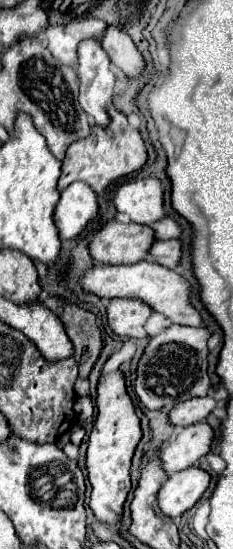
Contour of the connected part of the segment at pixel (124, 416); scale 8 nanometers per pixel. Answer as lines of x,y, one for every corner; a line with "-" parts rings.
119,370
103,374
97,386
97,418
93,430
89,432
87,470
89,470
89,482
93,486
89,506
95,512
95,518
105,524
113,526
119,524
119,518
123,514
123,502
131,490
129,468
139,440
141,440
141,424
135,414
135,406
125,390
123,374

